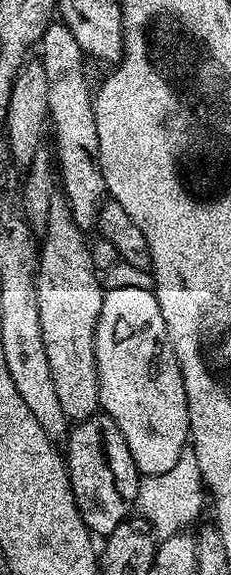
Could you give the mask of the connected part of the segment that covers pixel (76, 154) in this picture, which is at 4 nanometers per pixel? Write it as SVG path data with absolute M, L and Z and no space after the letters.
M54 20L48 27L42 29L41 40L39 43L39 60L47 72L49 81L49 112L51 115L51 142L57 145L55 149L55 170L59 175L59 186L65 195L67 204L71 208L71 216L75 224L83 228L89 228L89 225L98 221L101 213L101 207L107 198L105 189L105 177L101 171L101 163L98 159L99 136L95 128L95 116L93 115L94 95L89 90L88 82L85 80L85 64L87 61L84 51L81 49L79 40L71 36L71 28L67 28L65 23L60 20Z

